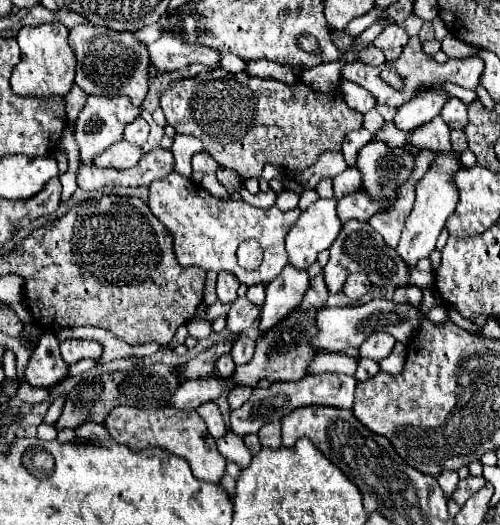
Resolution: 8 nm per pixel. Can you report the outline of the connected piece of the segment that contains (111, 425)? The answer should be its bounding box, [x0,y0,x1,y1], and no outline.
[105,406,227,484]

